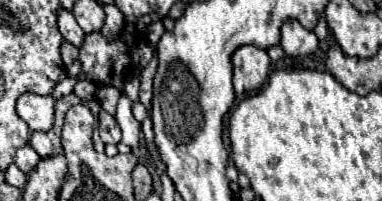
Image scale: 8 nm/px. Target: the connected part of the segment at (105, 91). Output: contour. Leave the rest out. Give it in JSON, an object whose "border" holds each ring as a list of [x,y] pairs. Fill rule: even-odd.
{"border":[[[100,85],[98,87],[98,99],[102,103],[102,109],[106,113],[110,113],[110,115],[116,113],[116,101],[118,101],[118,97],[120,97],[120,91],[116,87],[112,87],[112,85]]]}

